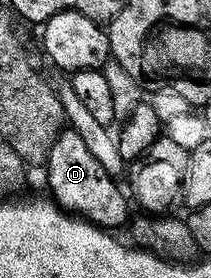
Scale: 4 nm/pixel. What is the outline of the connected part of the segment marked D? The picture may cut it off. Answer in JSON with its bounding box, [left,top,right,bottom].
[43,128,130,228]

